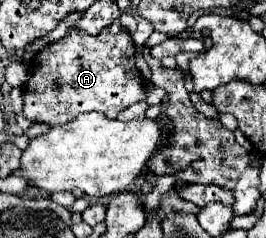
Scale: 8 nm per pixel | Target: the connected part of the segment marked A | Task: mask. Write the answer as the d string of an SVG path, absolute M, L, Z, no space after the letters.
M119 21L105 27L105 31L95 37L71 33L55 43L49 43L33 57L29 83L23 85L25 119L33 123L65 125L87 111L99 111L115 119L123 109L147 97L143 77L135 69L133 55L133 37Z

